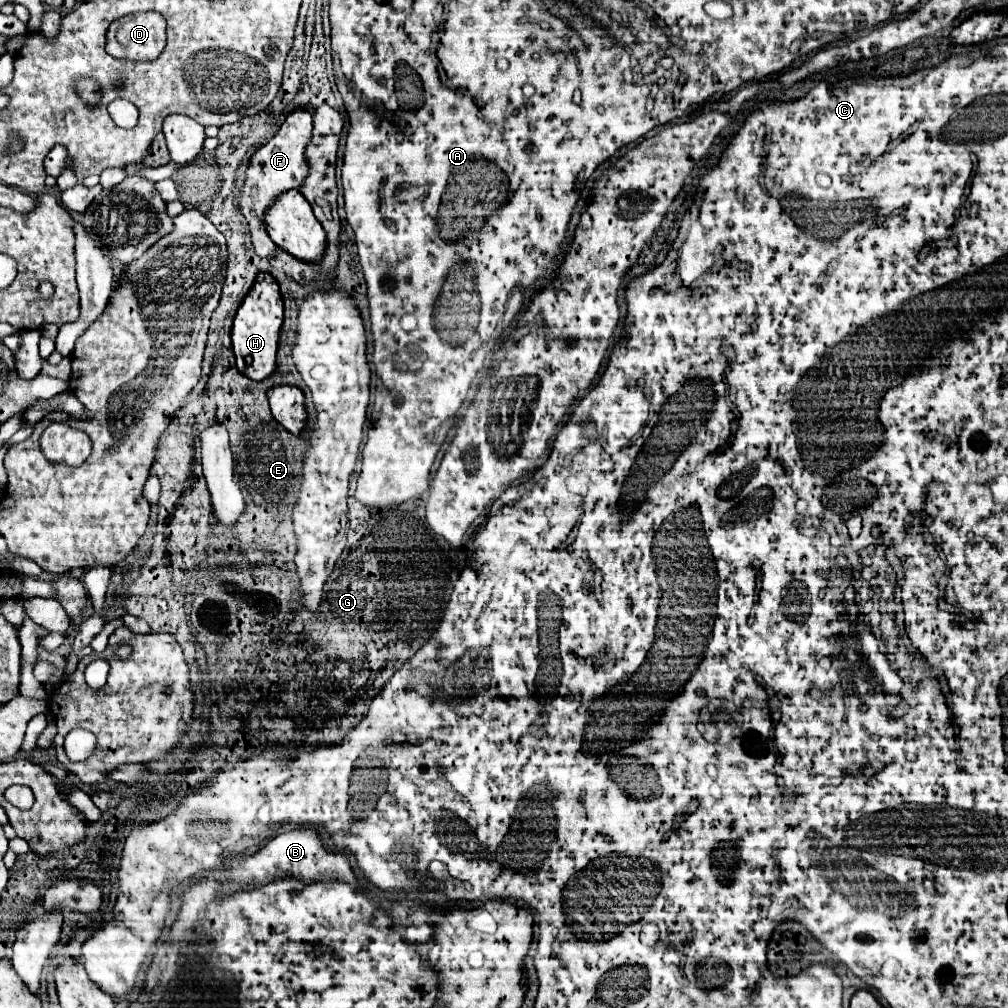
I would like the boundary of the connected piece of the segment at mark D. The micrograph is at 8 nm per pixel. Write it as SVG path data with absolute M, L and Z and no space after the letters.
M158 12L128 14L110 24L106 52L126 60L156 60L166 46L166 20Z

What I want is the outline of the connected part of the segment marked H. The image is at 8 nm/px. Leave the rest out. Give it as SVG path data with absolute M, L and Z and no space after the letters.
M258 272L256 282L242 300L232 326L232 348L236 354L236 366L244 376L252 380L264 380L276 370L276 350L282 322L284 314L278 282L274 280L272 274Z

